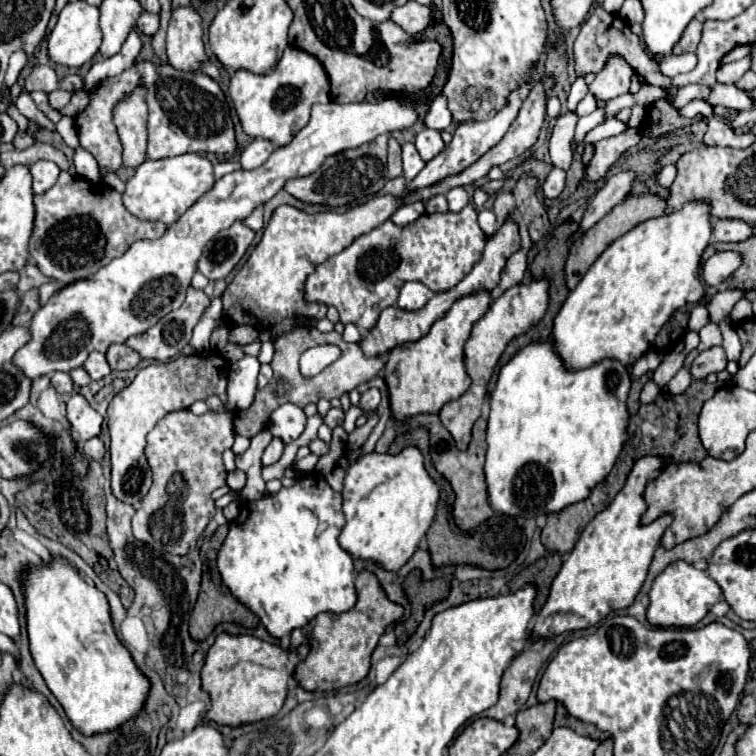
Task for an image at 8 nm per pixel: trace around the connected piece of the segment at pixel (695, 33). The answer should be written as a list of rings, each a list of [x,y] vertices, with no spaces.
[[[692,20],[688,28],[684,30],[682,38],[678,40],[676,48],[672,48],[672,54],[684,54],[684,52],[694,52],[698,42],[702,38],[702,24],[698,20]]]

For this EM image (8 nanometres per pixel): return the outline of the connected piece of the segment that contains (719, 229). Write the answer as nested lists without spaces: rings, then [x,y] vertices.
[[[714,220],[712,234],[718,242],[742,242],[752,236],[752,228],[742,220]]]

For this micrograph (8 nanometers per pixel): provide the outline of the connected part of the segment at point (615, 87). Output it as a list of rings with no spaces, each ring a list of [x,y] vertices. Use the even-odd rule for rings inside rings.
[[[610,56],[608,64],[596,74],[596,80],[590,84],[590,94],[596,98],[596,102],[608,102],[620,94],[626,94],[632,74],[634,70],[620,56]]]

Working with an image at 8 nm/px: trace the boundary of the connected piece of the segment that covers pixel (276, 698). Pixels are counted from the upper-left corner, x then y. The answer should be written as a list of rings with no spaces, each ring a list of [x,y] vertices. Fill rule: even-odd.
[[[220,634],[208,650],[200,674],[202,690],[210,696],[210,710],[206,712],[204,722],[238,728],[242,724],[272,718],[286,700],[286,684],[296,664],[298,656],[294,650],[282,650],[280,646],[272,646],[254,636]]]

